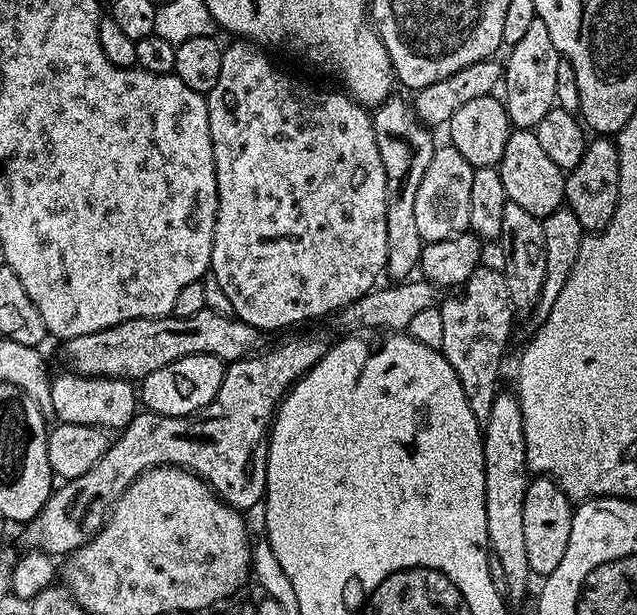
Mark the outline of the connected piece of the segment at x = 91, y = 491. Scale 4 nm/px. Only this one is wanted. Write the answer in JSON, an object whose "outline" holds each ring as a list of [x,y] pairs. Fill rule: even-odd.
{"outline":[[[316,331],[311,339],[286,339],[267,351],[262,349],[249,355],[247,359],[237,359],[226,367],[216,397],[191,415],[168,417],[154,411],[139,410],[134,420],[127,427],[121,428],[119,435],[122,436],[111,442],[104,457],[100,457],[100,461],[96,461],[96,465],[92,465],[88,473],[80,473],[80,477],[67,479],[55,486],[44,509],[40,509],[40,513],[36,513],[36,517],[21,528],[23,548],[26,551],[45,551],[51,557],[64,557],[78,547],[83,547],[86,542],[80,541],[80,531],[90,531],[95,535],[102,528],[110,508],[126,492],[128,485],[132,485],[136,477],[153,467],[183,467],[186,471],[199,475],[228,506],[249,513],[257,503],[259,506],[266,498],[270,428],[274,425],[278,405],[291,387],[300,382],[330,352],[331,346],[332,339],[324,332]]]}

